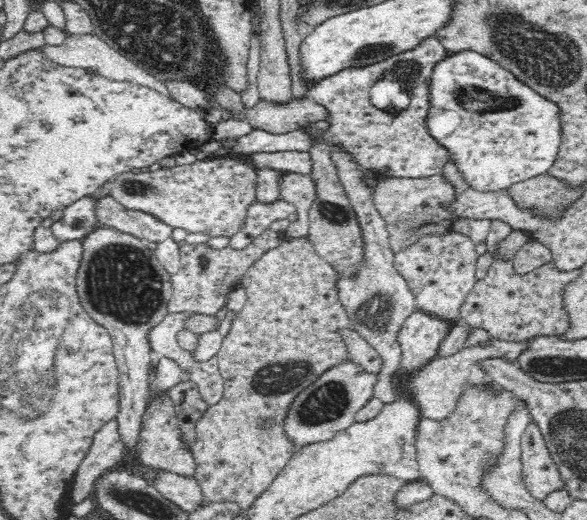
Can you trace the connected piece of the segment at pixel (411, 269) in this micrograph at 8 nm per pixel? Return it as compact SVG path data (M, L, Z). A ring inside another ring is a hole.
M451 228L444 233L422 235L416 243L410 243L395 253L395 268L408 282L417 309L458 322L460 307L477 282L475 269L478 256L476 243Z

